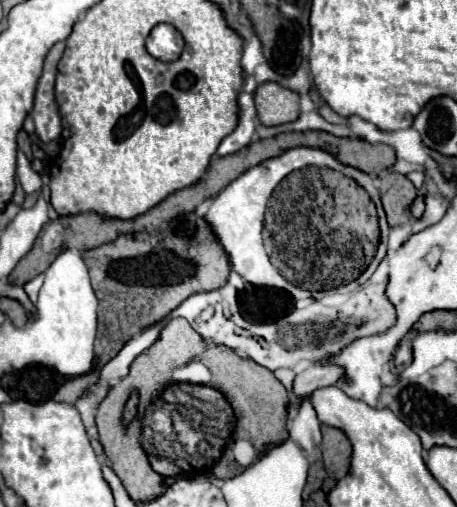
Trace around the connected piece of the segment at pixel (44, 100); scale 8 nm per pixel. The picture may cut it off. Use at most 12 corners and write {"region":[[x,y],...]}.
{"region":[[64,43],[44,59],[36,87],[32,121],[42,143],[60,137],[60,111],[54,77]]}

